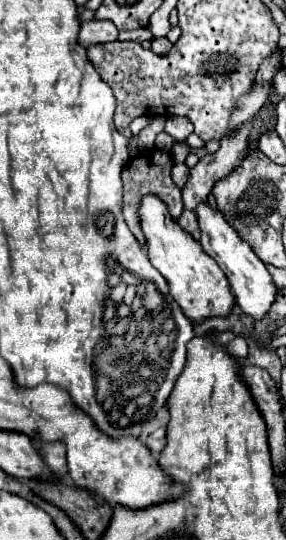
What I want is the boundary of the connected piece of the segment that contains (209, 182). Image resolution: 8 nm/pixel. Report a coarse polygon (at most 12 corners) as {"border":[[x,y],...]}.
{"border":[[251,123],[223,137],[191,169],[183,207],[195,211],[213,185],[241,163]]}

